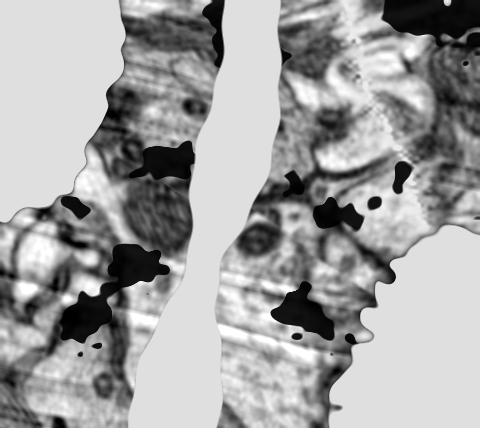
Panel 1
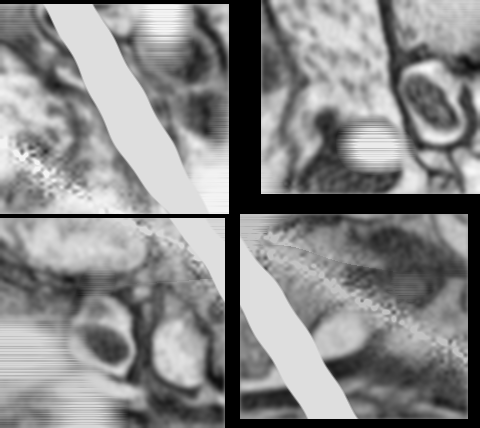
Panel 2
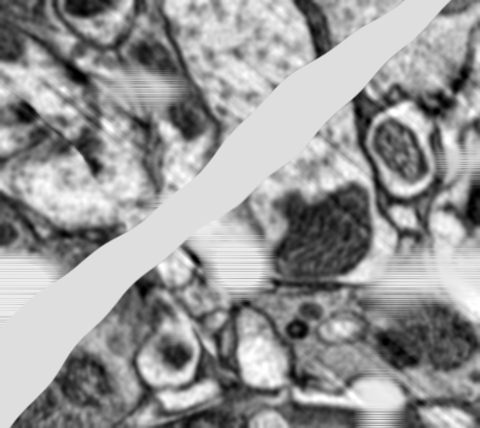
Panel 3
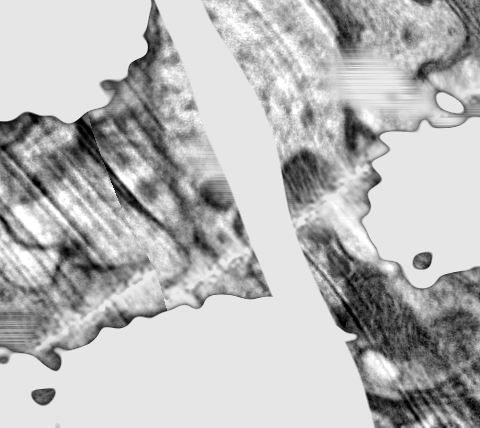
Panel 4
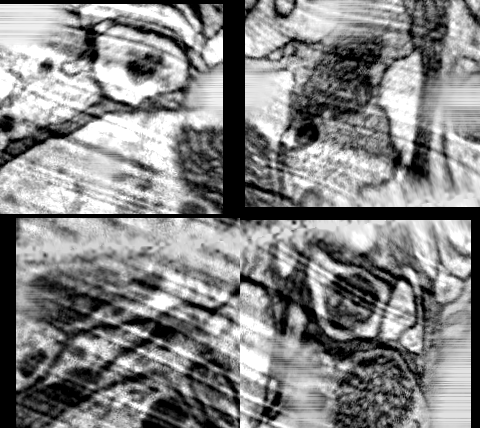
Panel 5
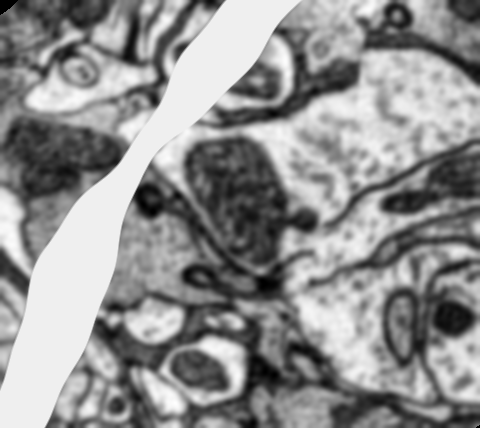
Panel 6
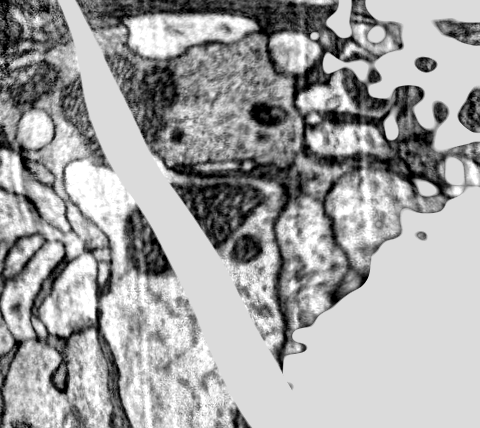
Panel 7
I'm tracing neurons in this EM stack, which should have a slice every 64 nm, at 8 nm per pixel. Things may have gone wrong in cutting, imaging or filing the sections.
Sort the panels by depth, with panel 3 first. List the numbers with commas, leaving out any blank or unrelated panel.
3, 2, 6, 5, 7, 4, 1

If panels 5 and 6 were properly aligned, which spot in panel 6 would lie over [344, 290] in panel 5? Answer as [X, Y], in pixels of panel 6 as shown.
[197, 361]

